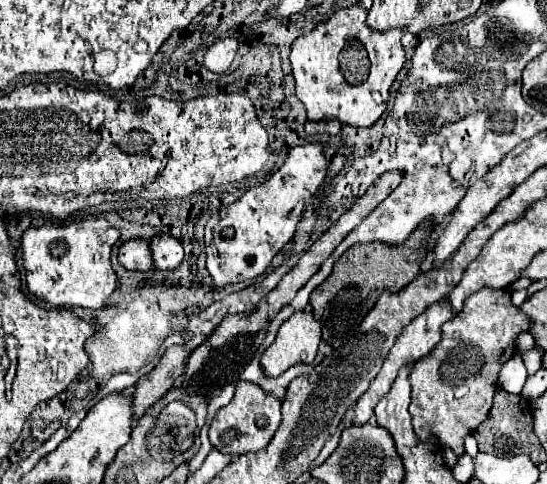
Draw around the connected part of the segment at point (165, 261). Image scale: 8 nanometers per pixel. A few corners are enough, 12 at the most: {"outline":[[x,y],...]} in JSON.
{"outline":[[151,238],[155,268],[175,270],[183,260],[179,238]]}

